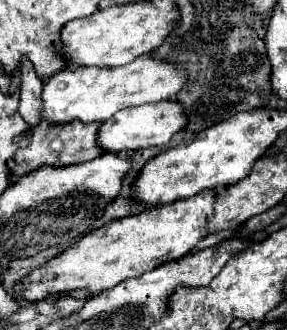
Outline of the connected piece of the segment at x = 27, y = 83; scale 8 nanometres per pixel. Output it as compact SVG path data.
M23 60L19 114L31 126L37 126L41 122L41 86L43 86L43 80L35 74L33 64L29 60Z

